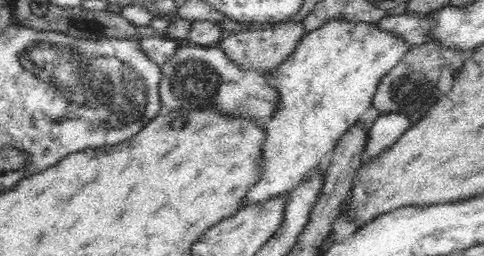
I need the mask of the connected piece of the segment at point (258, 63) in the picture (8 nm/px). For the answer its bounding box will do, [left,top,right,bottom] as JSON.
[217,20,304,74]

